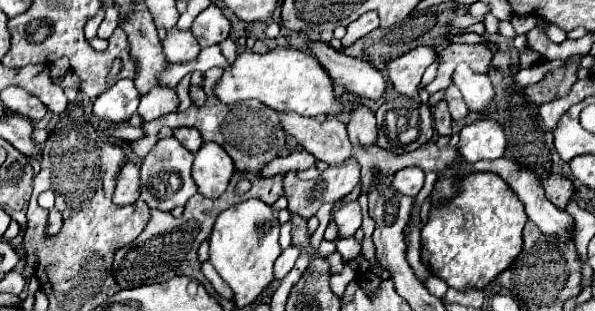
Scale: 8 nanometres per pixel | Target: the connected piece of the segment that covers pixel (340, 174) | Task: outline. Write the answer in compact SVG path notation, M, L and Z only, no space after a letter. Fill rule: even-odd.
M346 160L346 164L342 164L342 166L330 166L328 170L322 172L322 178L318 178L318 180L294 178L294 170L288 170L284 174L284 196L288 198L288 210L290 210L290 214L308 220L310 216L316 214L316 210L322 204L336 202L336 200L348 196L356 188L358 182L360 182L360 166L356 164L356 160Z

